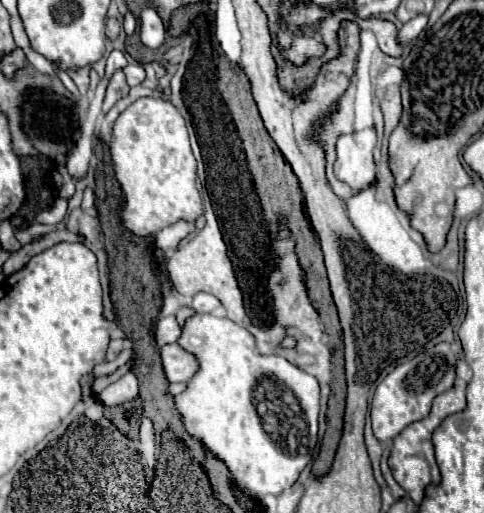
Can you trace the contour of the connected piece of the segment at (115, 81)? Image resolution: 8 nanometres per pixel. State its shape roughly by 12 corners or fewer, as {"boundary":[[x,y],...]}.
{"boundary":[[117,70],[109,78],[103,114],[127,94],[123,70]]}

